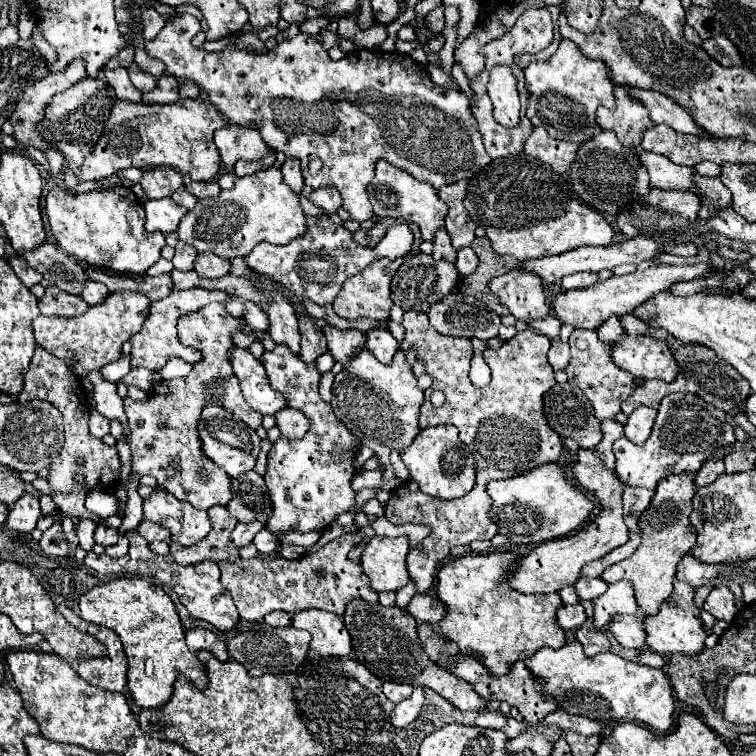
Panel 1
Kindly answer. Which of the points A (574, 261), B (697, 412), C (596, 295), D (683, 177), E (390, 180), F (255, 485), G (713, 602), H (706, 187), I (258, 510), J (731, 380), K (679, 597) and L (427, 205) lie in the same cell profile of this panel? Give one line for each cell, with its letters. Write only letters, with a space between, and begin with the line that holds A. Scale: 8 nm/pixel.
A
B
C
D
E L
F I
G
H
J
K

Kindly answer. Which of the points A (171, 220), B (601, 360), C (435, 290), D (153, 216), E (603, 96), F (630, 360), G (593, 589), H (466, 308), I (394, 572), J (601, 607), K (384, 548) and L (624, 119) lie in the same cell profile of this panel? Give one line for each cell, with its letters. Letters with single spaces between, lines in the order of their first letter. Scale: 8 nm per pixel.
A D
B
C
E
F
G
H
I K
J
L

